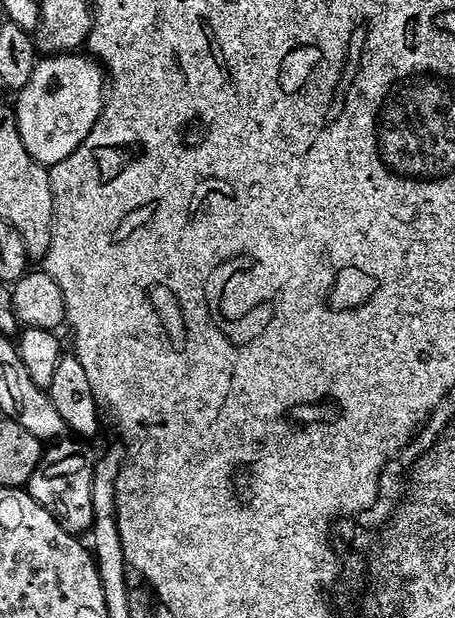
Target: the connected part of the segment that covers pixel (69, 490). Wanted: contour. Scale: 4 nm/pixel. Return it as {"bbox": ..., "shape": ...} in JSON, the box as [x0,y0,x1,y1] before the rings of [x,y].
{"bbox":[29,441,97,537],"shape":[[[59,441],[54,445],[48,446],[43,453],[43,466],[33,473],[29,484],[31,496],[37,501],[37,505],[45,508],[51,516],[59,522],[61,529],[65,529],[70,535],[83,537],[90,532],[95,518],[93,517],[93,473],[97,462],[96,456],[91,456],[91,451],[86,447],[86,442],[67,443]]]}

